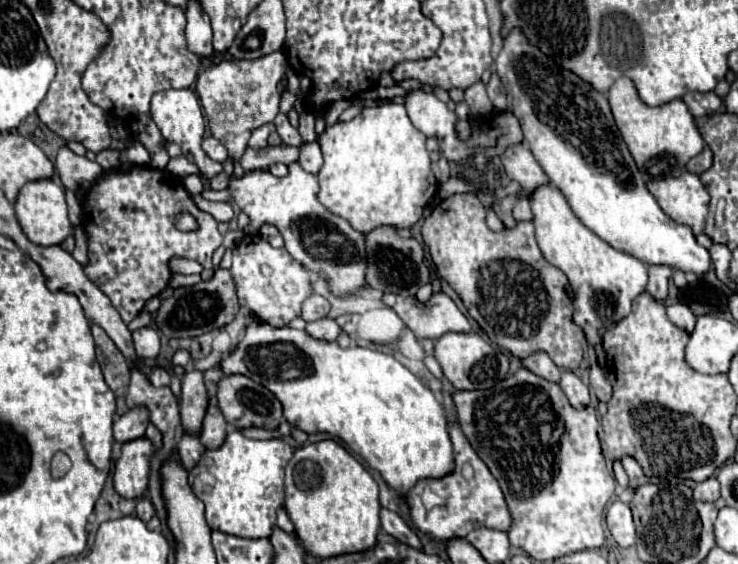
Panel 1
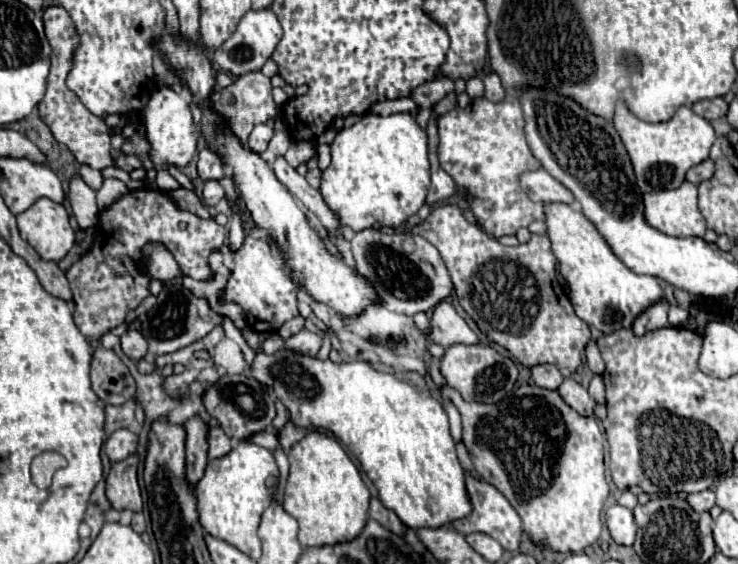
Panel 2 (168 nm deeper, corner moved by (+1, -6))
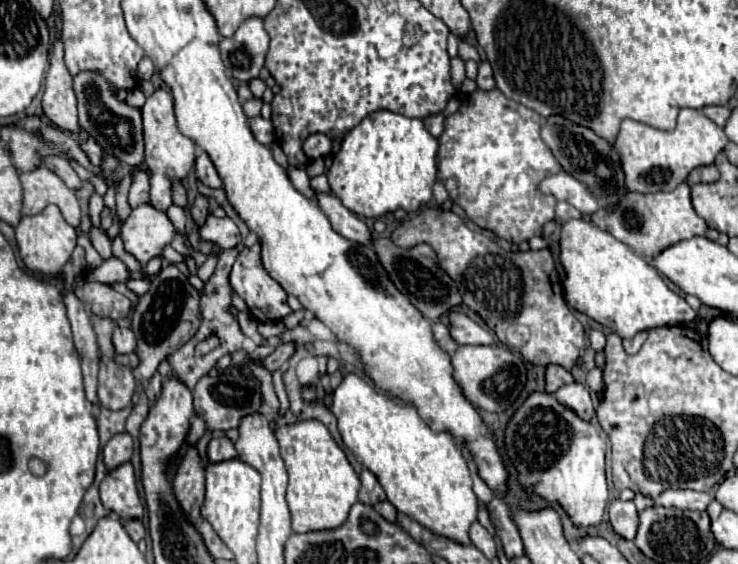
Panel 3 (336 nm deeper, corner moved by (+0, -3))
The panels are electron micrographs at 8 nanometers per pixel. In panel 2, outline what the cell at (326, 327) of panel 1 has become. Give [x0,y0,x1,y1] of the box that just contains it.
[285,328,323,356]

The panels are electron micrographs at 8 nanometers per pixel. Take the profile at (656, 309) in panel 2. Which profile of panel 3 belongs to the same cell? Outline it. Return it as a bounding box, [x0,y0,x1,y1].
[624,331,648,355]

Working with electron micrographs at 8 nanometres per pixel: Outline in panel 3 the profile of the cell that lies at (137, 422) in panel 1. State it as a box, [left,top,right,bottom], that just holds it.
[102,433,132,471]

